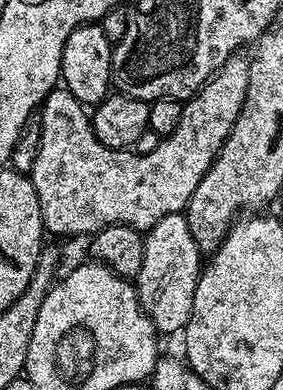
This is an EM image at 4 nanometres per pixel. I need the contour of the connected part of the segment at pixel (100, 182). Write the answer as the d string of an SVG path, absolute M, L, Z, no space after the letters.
M234 56L218 71L215 77L202 85L192 97L183 104L183 115L179 119L179 127L171 131L171 135L160 138L154 149L146 153L133 153L132 148L112 149L107 147L93 130L93 123L86 106L71 95L63 87L52 89L41 103L39 118L42 135L39 139L37 154L31 176L35 195L39 199L41 218L50 234L58 233L61 237L81 237L98 233L103 227L112 225L130 225L132 229L147 231L172 213L180 213L189 204L191 195L195 195L195 187L199 187L199 179L207 175L217 152L223 147L231 127L235 127L235 119L243 107L243 99L247 95L249 82L249 61Z

